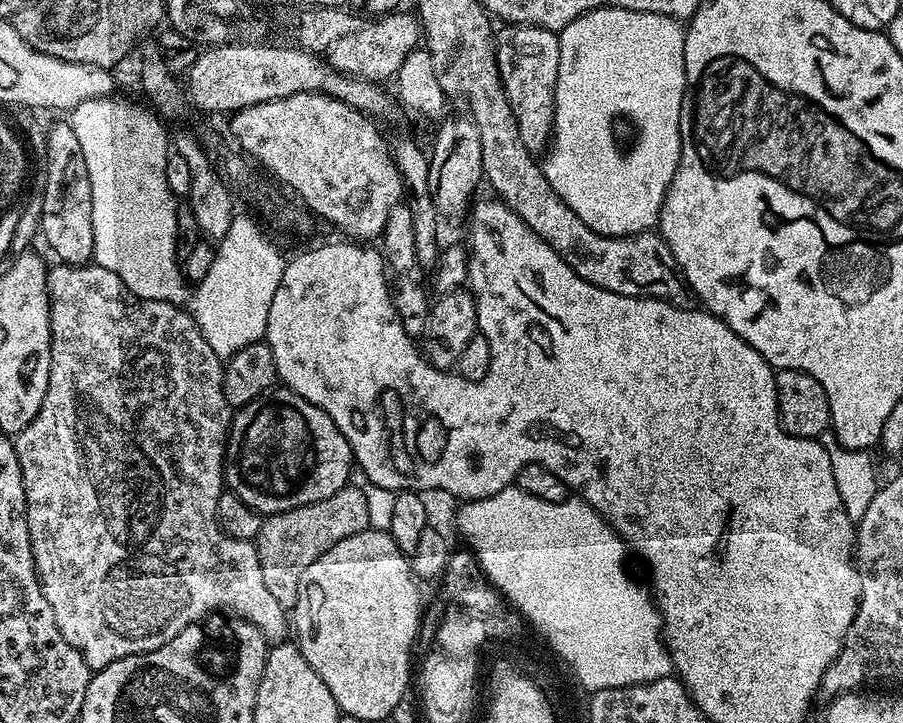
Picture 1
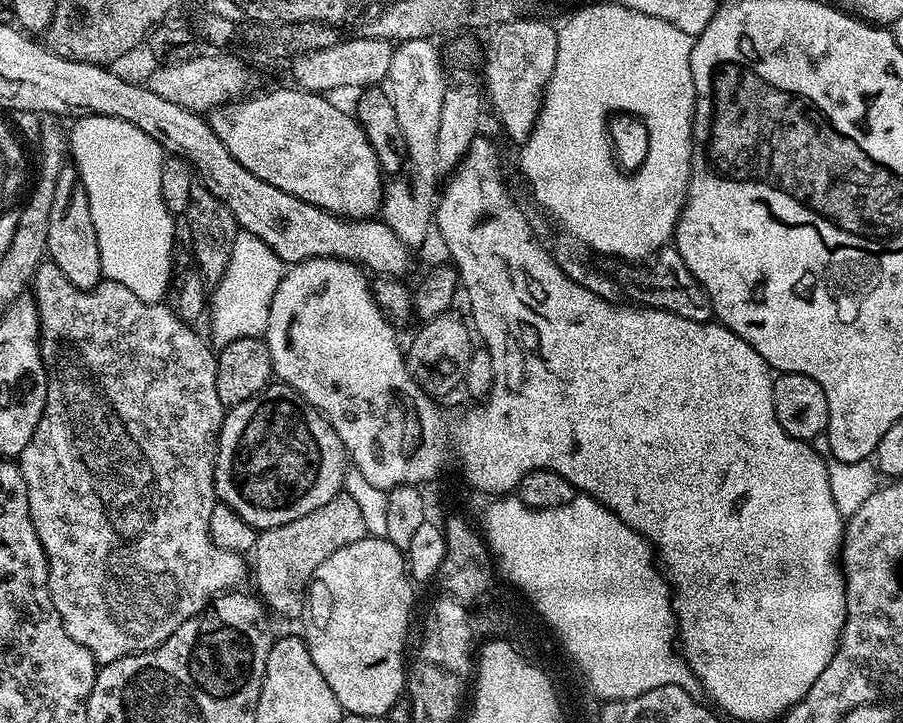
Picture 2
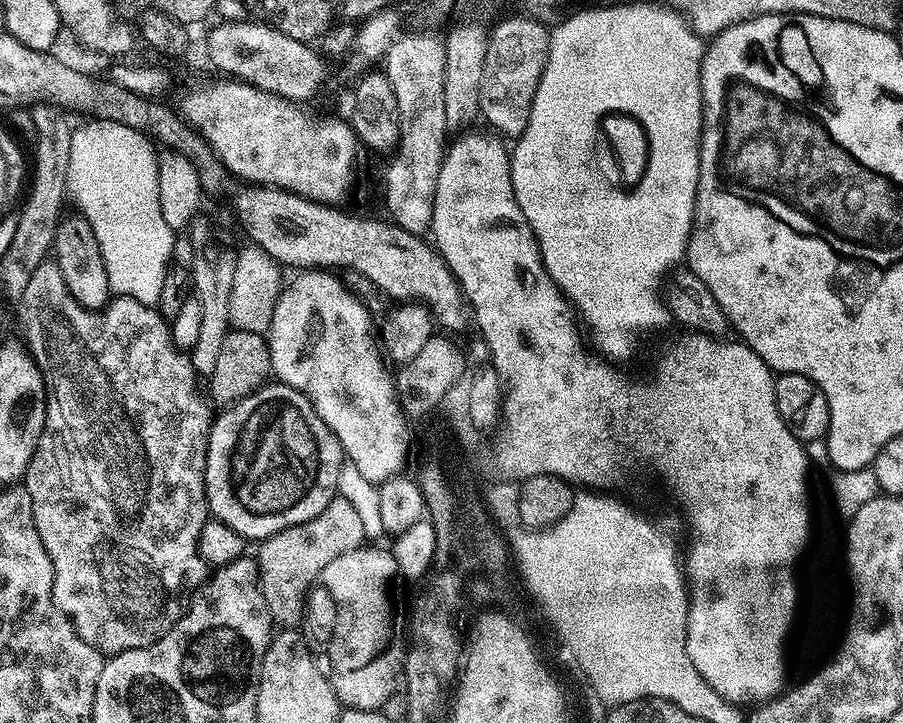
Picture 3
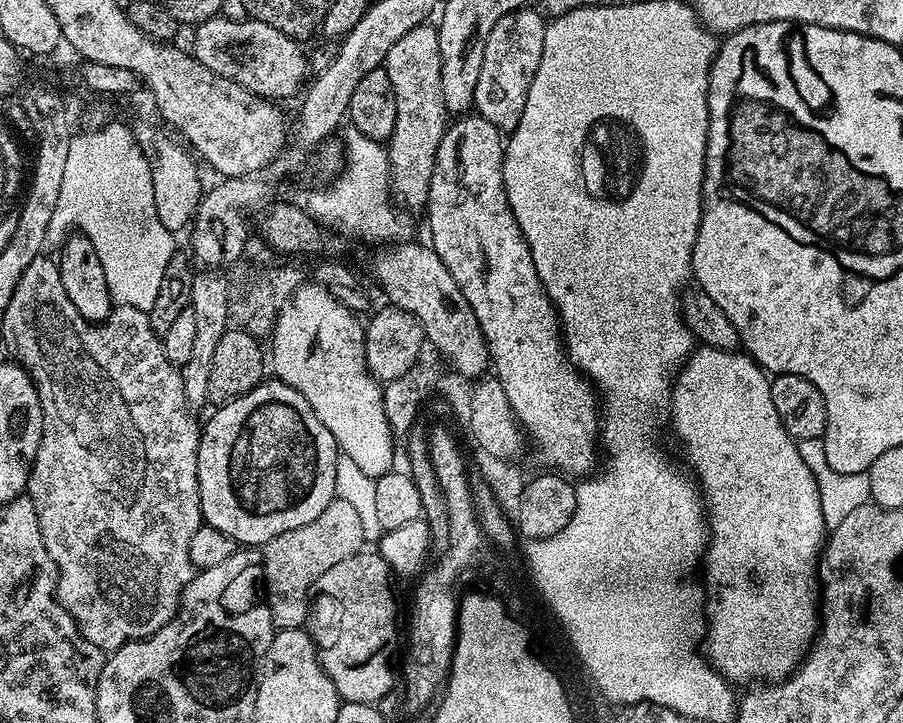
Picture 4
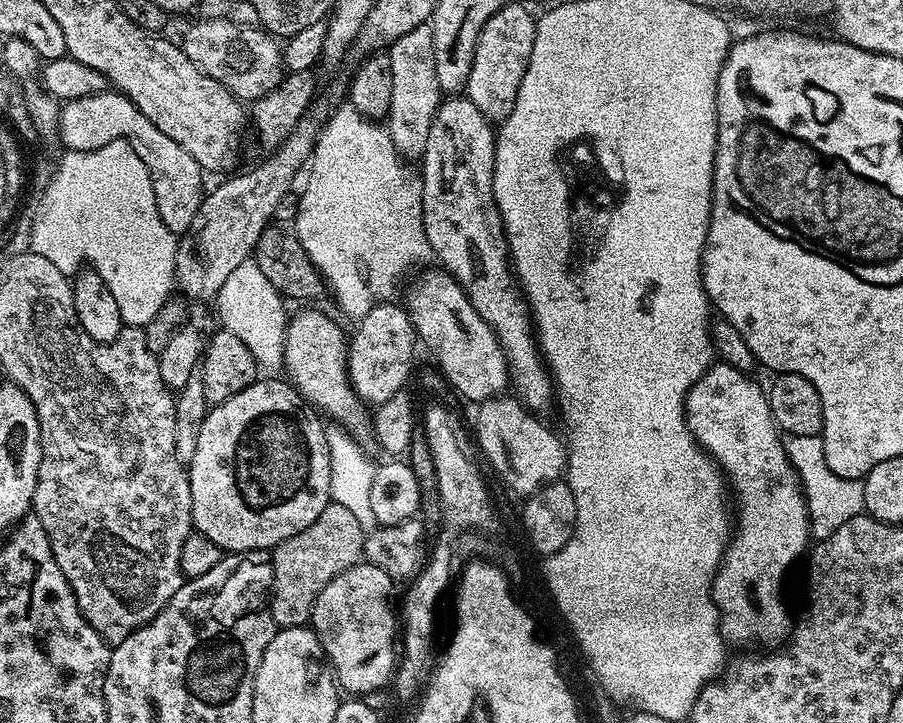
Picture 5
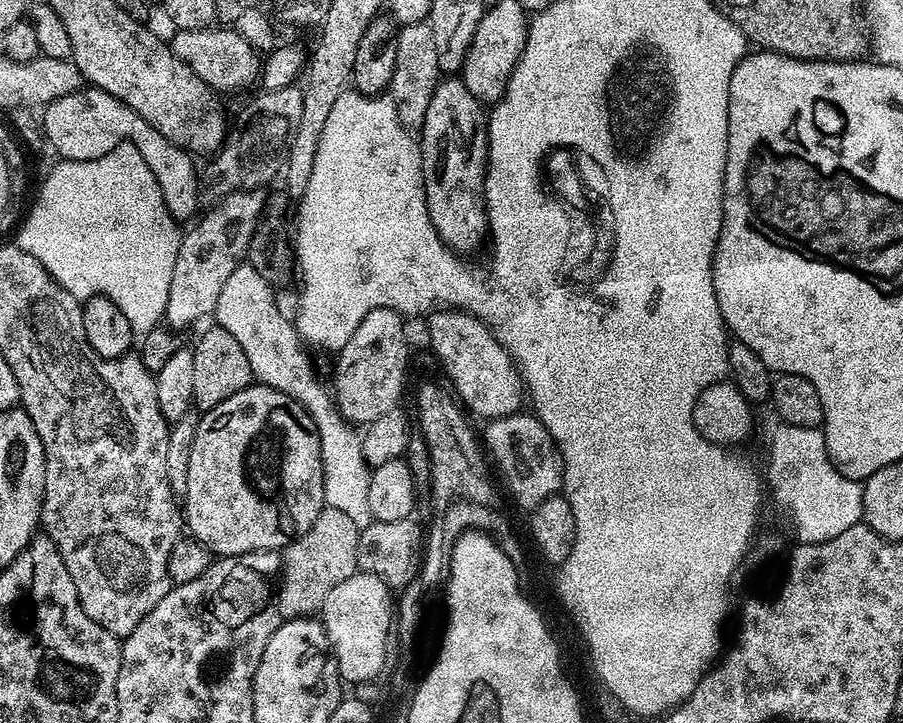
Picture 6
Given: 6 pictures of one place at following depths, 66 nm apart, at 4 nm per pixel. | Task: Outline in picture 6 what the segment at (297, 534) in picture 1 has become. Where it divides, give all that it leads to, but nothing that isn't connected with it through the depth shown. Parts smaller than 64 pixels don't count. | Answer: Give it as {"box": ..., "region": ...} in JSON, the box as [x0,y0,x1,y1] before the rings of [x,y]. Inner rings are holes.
{"box":[276,506,360,620],"region":[[[326,506],[318,514],[318,518],[314,518],[314,526],[310,526],[310,530],[306,530],[306,534],[297,536],[291,544],[283,549],[276,607],[280,609],[280,615],[284,620],[298,620],[319,613],[328,591],[334,586],[338,586],[338,582],[346,582],[346,578],[355,574],[358,570],[356,558],[358,556],[359,537],[360,528],[354,526],[354,521],[347,514],[342,514],[342,510],[334,510]]]}

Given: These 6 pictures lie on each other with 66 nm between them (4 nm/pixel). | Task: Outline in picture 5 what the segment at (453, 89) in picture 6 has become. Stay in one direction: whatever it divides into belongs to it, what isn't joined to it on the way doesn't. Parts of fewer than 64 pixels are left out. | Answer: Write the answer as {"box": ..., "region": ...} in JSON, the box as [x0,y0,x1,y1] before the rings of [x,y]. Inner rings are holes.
{"box":[418,94,554,410],"region":[[[452,94],[441,99],[434,114],[428,142],[422,157],[424,163],[424,181],[418,184],[422,198],[424,229],[433,253],[444,259],[443,271],[460,283],[468,296],[468,301],[482,314],[482,318],[494,330],[508,360],[508,375],[511,387],[516,387],[515,395],[521,404],[529,410],[540,410],[554,400],[554,385],[548,371],[548,365],[540,354],[540,345],[536,339],[532,314],[528,311],[528,301],[518,287],[514,275],[514,265],[508,251],[508,238],[504,234],[504,223],[494,198],[492,179],[494,178],[494,158],[496,157],[496,132],[493,121],[487,120],[470,102],[467,95]]]}

